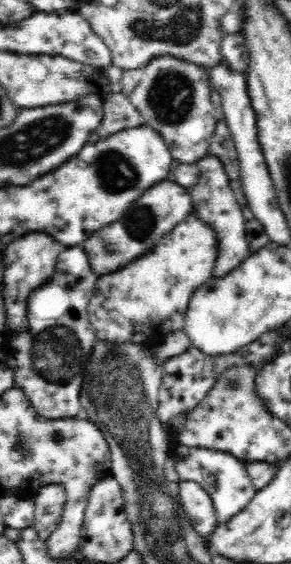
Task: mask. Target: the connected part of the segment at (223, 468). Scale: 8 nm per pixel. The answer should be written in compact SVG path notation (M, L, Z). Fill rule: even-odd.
M175 446L172 456L175 461L176 471L180 476L180 482L195 481L211 497L217 526L227 524L233 517L239 515L243 509L249 506L253 497L258 493L248 471L249 463L244 463L230 453L201 447L184 449Z

